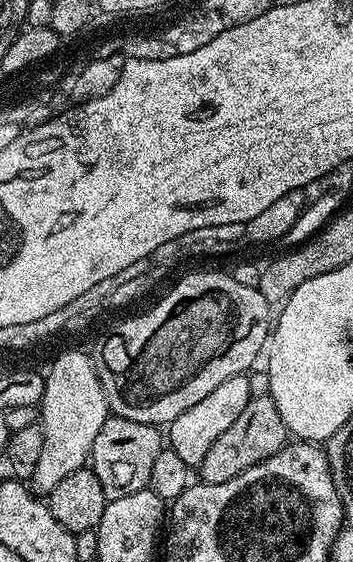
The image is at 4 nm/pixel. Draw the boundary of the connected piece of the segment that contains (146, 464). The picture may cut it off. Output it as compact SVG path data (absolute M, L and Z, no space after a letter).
M111 414L105 426L101 426L97 442L93 442L89 467L97 474L97 482L101 482L101 490L105 490L108 500L125 498L125 494L137 494L150 485L153 461L164 447L164 433L156 425Z

